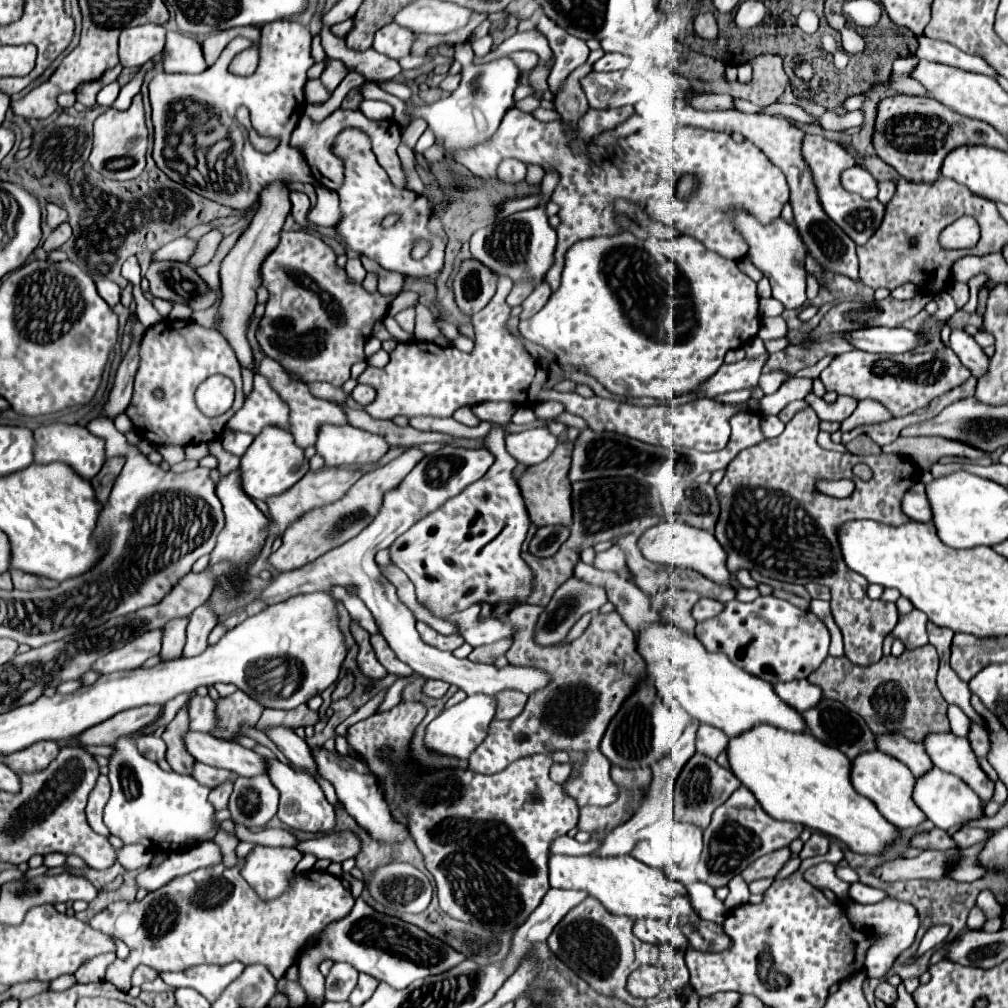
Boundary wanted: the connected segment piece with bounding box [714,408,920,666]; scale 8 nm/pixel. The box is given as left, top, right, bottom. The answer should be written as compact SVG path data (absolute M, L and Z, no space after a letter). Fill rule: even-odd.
M806 408L786 424L786 430L778 438L770 438L742 450L728 464L728 472L724 480L718 484L722 512L714 536L728 552L728 568L732 574L740 568L746 568L746 570L758 570L762 576L776 578L782 582L794 582L794 584L816 582L828 586L832 592L830 600L832 616L844 636L844 656L852 664L870 666L882 658L882 642L898 622L898 608L894 602L870 600L868 596L864 596L868 582L866 578L858 576L846 566L838 542L838 530L842 528L842 524L860 518L870 518L890 526L908 524L910 518L902 512L902 498L914 484L918 484L920 472L914 472L914 462L898 452L890 454L880 452L878 456L852 456L846 452L842 454L842 452L822 450L816 441L820 432L819 423L820 419L816 412L812 408ZM858 462L864 462L872 468L874 474L872 480L862 482L852 474L852 466ZM842 478L850 478L856 484L854 492L848 498L822 496L822 492L818 492L816 488L818 480L842 480Z

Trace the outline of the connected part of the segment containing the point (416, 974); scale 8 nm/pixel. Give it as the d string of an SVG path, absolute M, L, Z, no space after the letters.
M362 896L356 900L352 912L338 920L336 924L330 924L324 930L322 940L316 946L310 946L302 952L298 958L300 966L300 984L308 994L308 1002L314 1006L322 1006L324 1003L325 977L322 977L318 964L322 960L340 960L352 964L358 972L370 974L380 982L390 984L392 988L406 988L414 980L426 978L430 974L442 974L460 964L466 954L454 950L452 946L444 944L442 940L434 938L432 934L424 932L422 928L408 924L400 918L386 916L376 912L372 906L368 906Z

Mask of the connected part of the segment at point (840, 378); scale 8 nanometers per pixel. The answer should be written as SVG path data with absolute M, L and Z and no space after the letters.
M942 342L926 344L926 348L916 348L914 352L898 356L878 356L864 350L850 350L836 356L820 374L820 380L828 390L836 390L838 394L852 396L856 400L878 400L892 412L894 418L926 408L934 398L964 384L968 378L970 370Z

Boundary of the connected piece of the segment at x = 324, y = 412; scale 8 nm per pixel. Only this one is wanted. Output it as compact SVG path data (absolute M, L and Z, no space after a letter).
M264 354L262 362L260 362L260 366L258 366L258 372L260 372L262 376L266 376L266 378L270 380L270 384L274 384L274 390L286 400L286 404L290 404L290 430L292 430L294 442L296 442L300 448L308 448L308 446L314 446L314 444L316 444L320 426L324 426L324 424L346 426L346 424L348 424L348 416L346 416L344 408L340 408L340 406L334 404L334 402L314 400L314 396L310 396L306 384L294 380L294 378L292 378L276 360L272 360L270 356Z

